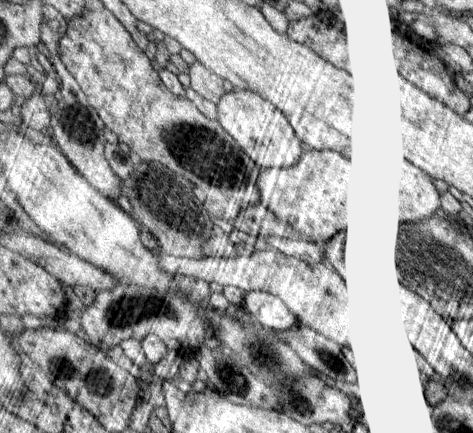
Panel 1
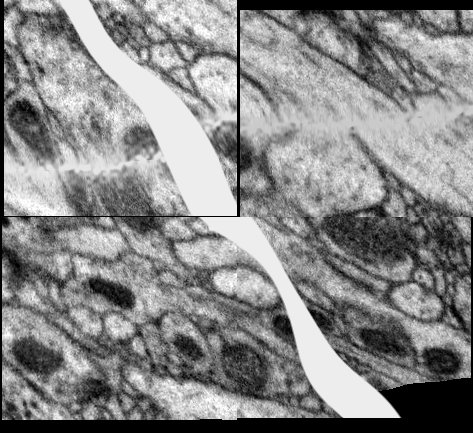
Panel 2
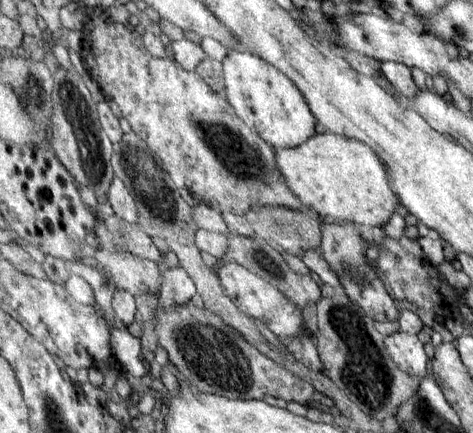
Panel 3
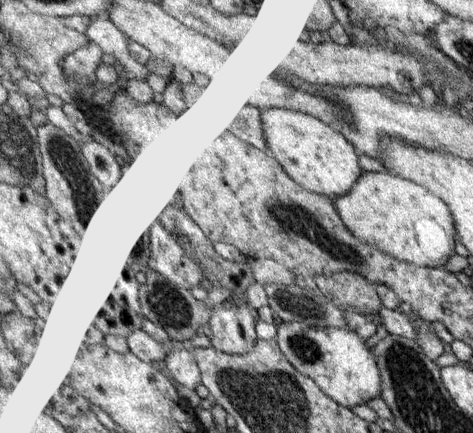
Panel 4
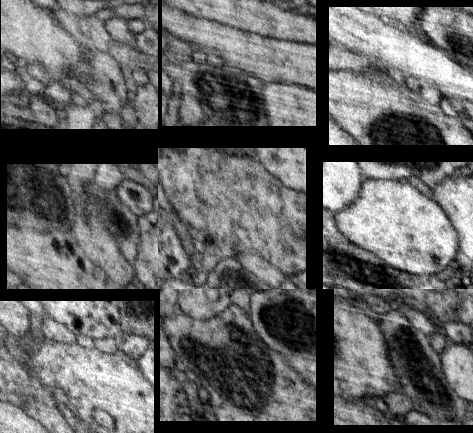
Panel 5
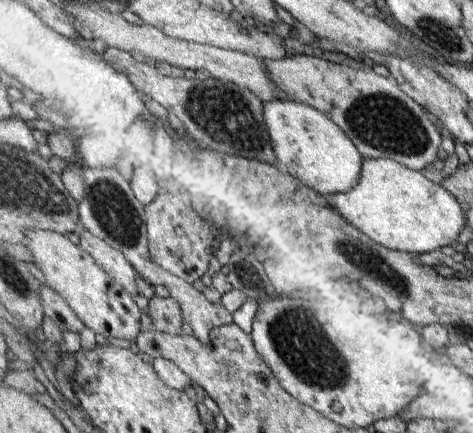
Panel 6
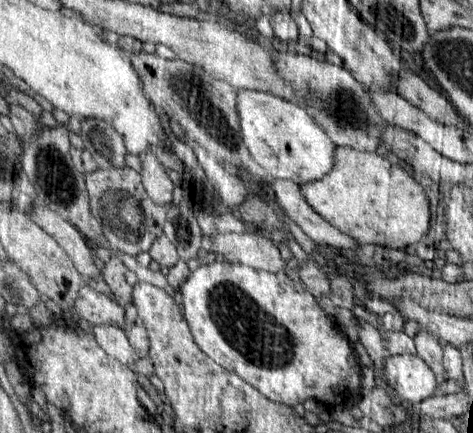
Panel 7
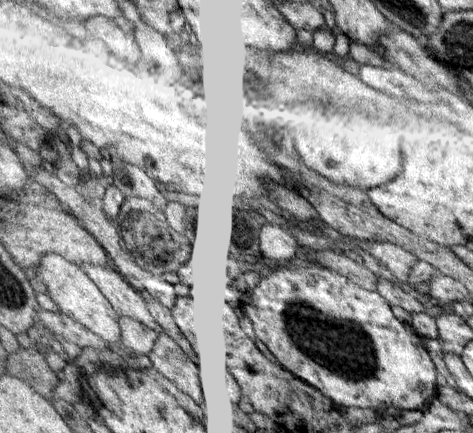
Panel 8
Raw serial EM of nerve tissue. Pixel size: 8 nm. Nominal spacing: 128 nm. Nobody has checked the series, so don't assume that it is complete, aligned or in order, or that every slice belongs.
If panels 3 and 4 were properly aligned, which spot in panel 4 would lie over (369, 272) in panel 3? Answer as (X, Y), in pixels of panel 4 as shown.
(419, 310)

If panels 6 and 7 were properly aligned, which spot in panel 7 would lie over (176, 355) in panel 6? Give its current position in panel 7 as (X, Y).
(113, 319)

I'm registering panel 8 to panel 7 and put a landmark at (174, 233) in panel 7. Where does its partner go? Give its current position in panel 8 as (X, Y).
(237, 250)

